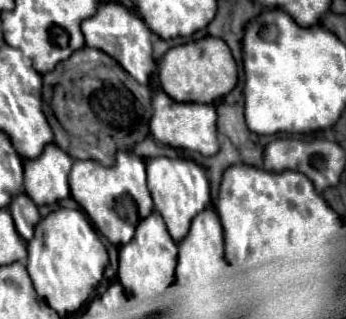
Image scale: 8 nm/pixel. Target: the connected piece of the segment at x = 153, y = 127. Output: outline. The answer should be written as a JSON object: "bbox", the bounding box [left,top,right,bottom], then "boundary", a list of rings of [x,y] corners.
{"bbox":[150,91,218,157],"boundary":[[[158,91],[152,99],[154,115],[150,119],[150,133],[152,137],[174,149],[190,149],[198,151],[204,157],[218,153],[218,139],[216,139],[216,109],[214,105],[200,105],[200,103],[176,103],[164,91]]]}

